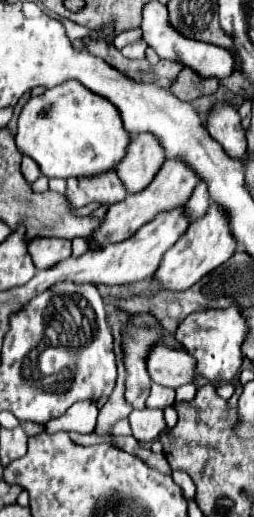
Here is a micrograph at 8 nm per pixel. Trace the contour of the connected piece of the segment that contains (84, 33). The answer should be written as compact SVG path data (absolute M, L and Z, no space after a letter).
M62 19L62 23L64 23L64 27L66 27L66 35L68 35L68 39L70 39L70 41L84 39L84 37L88 37L88 35L92 33L90 29L86 29L86 27L80 27L78 23L74 23L74 21L68 21L68 19Z

